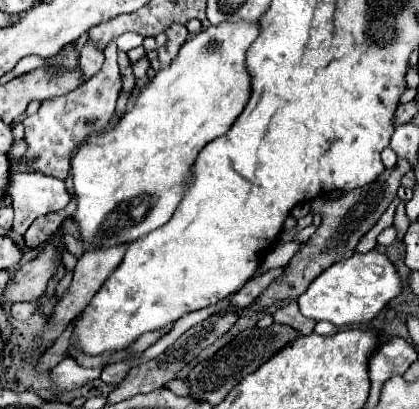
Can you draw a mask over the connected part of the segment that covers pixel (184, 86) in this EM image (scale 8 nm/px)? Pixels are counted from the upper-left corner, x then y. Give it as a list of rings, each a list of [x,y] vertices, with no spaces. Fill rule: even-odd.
[[[243,21],[209,27],[189,37],[179,49],[177,59],[163,67],[151,79],[151,83],[143,87],[133,107],[125,111],[113,129],[95,133],[83,141],[71,161],[73,195],[77,199],[77,209],[71,219],[79,229],[81,243],[91,245],[91,249],[107,249],[121,243],[131,243],[171,219],[171,213],[183,197],[185,181],[199,151],[209,141],[229,131],[249,99],[251,79],[245,69],[245,51],[255,41],[257,33],[257,23]]]

